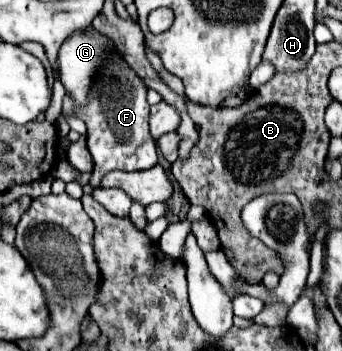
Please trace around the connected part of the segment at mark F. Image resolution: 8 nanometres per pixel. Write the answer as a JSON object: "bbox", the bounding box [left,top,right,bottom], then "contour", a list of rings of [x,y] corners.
{"bbox":[77,59,157,187],"contour":[[[115,59],[95,79],[89,105],[77,111],[79,119],[87,125],[87,149],[93,155],[95,169],[91,173],[91,187],[99,187],[101,179],[109,171],[145,171],[157,165],[157,147],[149,133],[149,103],[147,87],[131,71],[131,67]]]}

